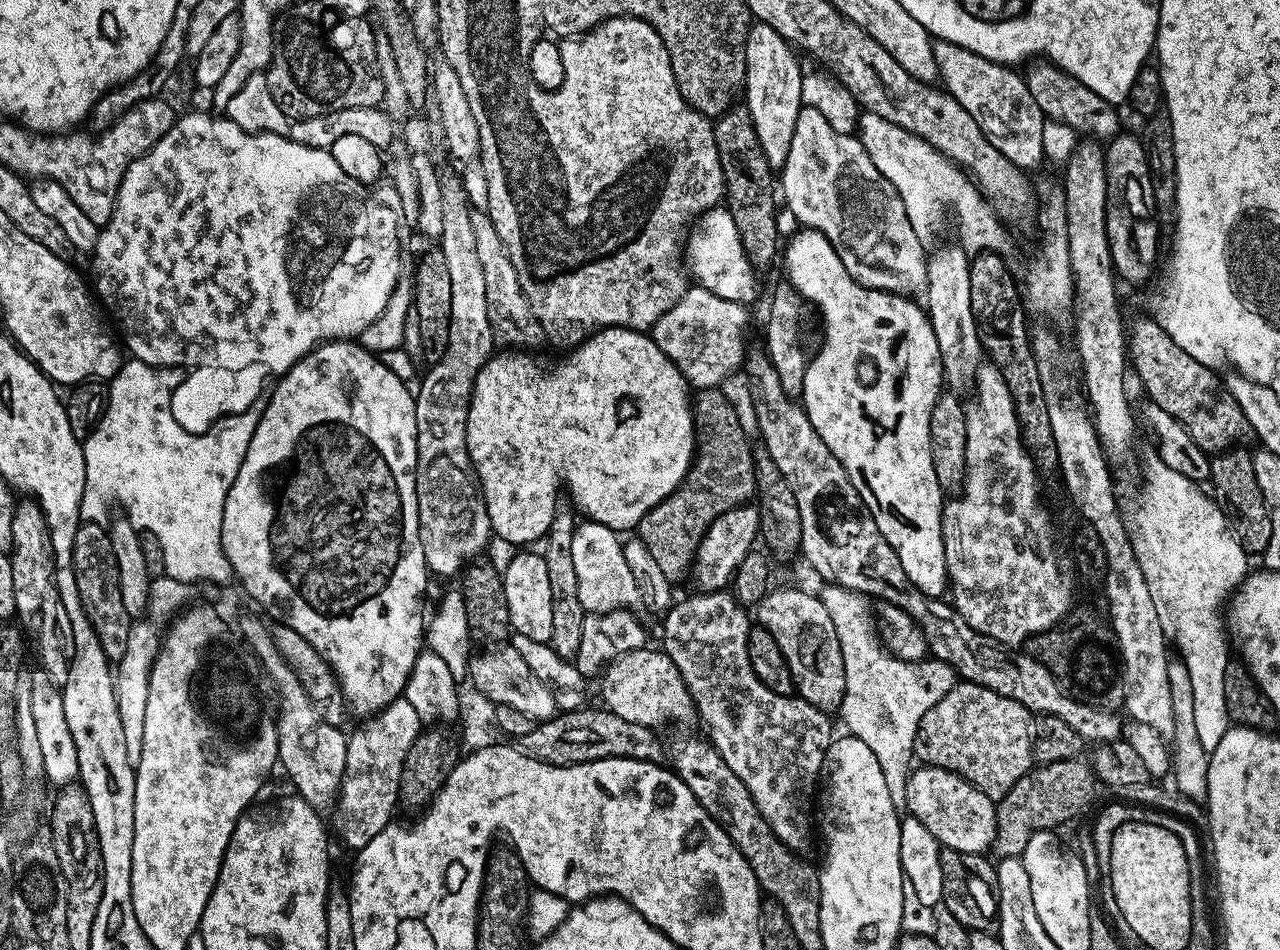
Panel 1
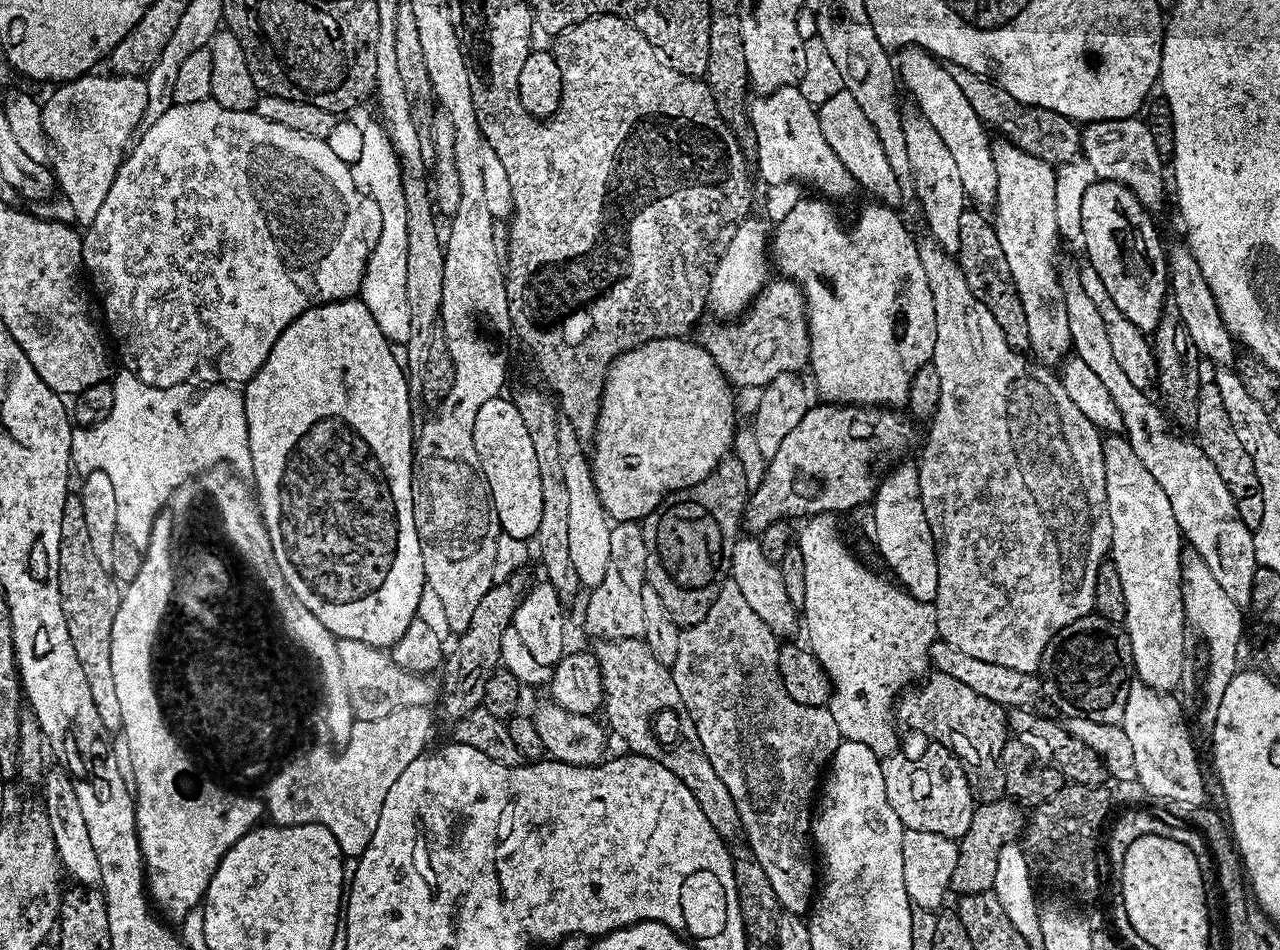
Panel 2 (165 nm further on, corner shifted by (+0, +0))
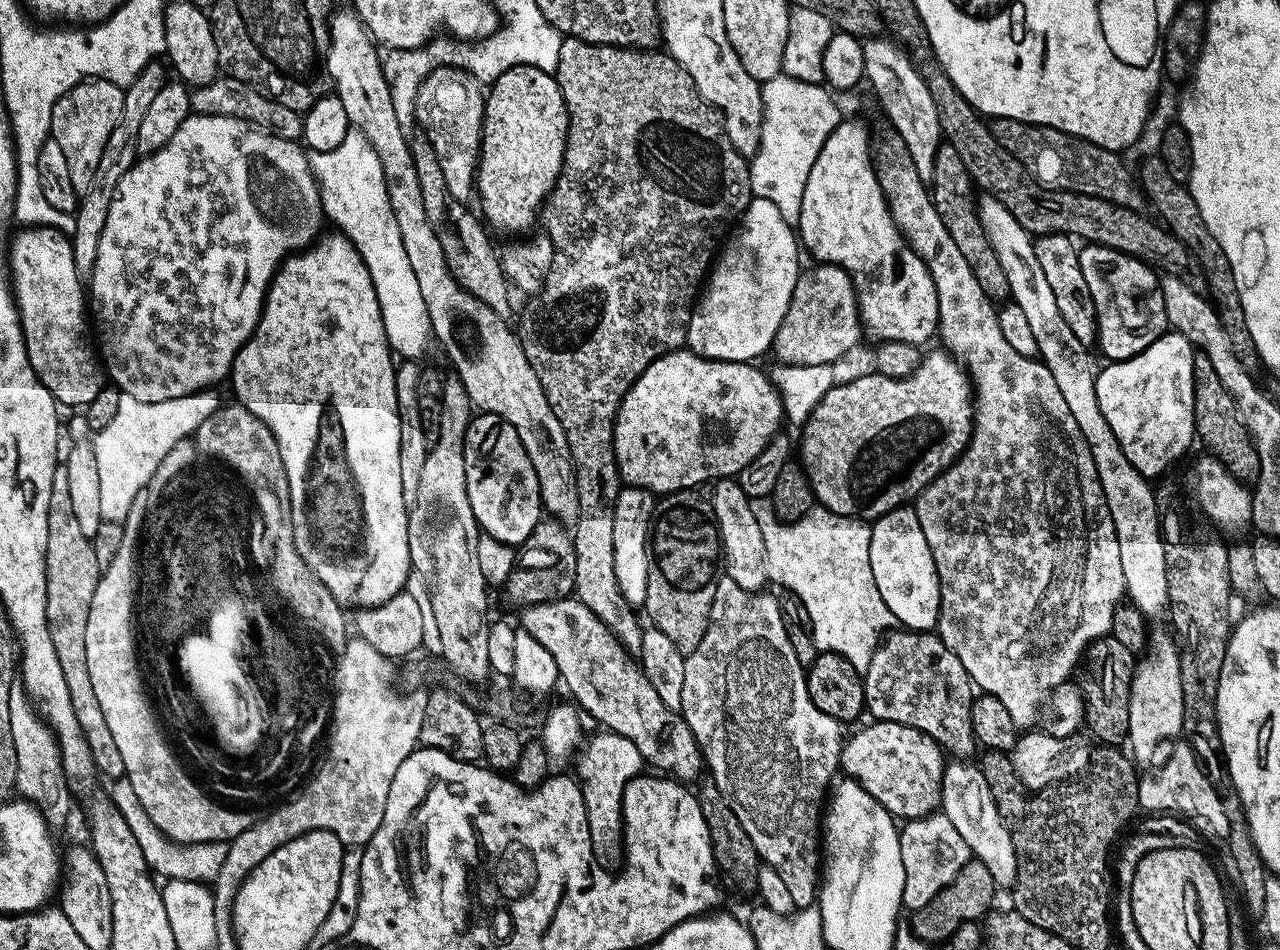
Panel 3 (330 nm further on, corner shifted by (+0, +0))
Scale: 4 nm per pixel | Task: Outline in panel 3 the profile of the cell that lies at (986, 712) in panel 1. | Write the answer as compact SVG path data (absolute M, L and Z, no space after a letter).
M892 630L881 639L870 666L862 674L864 681L864 707L873 721L898 722L903 726L916 727L936 740L949 757L968 758L978 748L974 726L972 725L972 702L974 685L968 672L940 639L935 631L914 632Z

